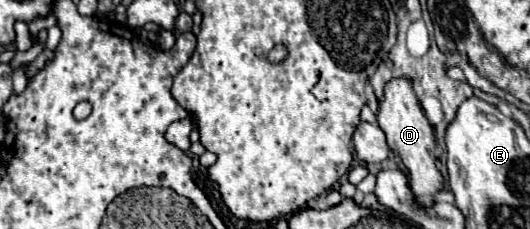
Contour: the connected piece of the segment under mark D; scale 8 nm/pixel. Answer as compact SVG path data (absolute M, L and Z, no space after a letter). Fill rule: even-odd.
M395 79L395 81L391 81L391 85L387 85L385 97L379 103L377 119L379 119L379 127L387 135L387 143L395 155L395 161L399 163L397 167L401 171L405 171L405 175L409 177L409 187L413 191L415 201L421 207L431 207L435 203L435 195L443 189L443 175L435 167L437 157L435 157L433 127L429 125L423 109L419 107L413 85L409 81Z

